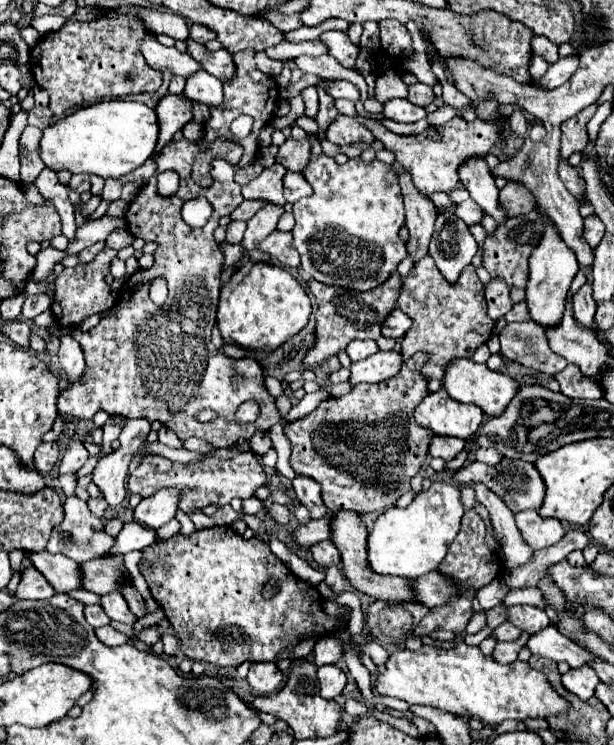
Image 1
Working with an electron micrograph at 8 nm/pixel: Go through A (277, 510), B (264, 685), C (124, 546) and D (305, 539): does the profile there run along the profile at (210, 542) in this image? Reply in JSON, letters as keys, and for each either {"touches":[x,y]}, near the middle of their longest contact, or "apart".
{"A":"apart","B":{"touches":[263,661]},"C":{"touches":[149,545]},"D":"apart"}

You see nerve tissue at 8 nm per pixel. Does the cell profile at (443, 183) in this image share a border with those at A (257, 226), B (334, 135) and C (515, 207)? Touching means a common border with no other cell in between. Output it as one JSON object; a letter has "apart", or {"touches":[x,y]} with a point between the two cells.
{"A":"apart","B":{"touches":[366,127]},"C":"apart"}

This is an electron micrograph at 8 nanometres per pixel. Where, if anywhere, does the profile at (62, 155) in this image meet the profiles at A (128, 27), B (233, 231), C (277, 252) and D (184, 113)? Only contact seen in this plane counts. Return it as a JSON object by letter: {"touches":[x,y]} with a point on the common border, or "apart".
{"A":{"touches":[68,115]},"B":"apart","C":"apart","D":{"touches":[158,131]}}

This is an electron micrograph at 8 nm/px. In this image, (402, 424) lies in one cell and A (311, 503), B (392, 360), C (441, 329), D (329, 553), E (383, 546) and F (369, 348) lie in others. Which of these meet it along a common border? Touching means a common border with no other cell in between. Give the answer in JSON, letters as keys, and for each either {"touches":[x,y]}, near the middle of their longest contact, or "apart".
{"A":{"touches":[317,486]},"B":{"touches":[380,381]},"C":{"touches":[423,365]},"D":"apart","E":{"touches":[386,508]},"F":"apart"}

